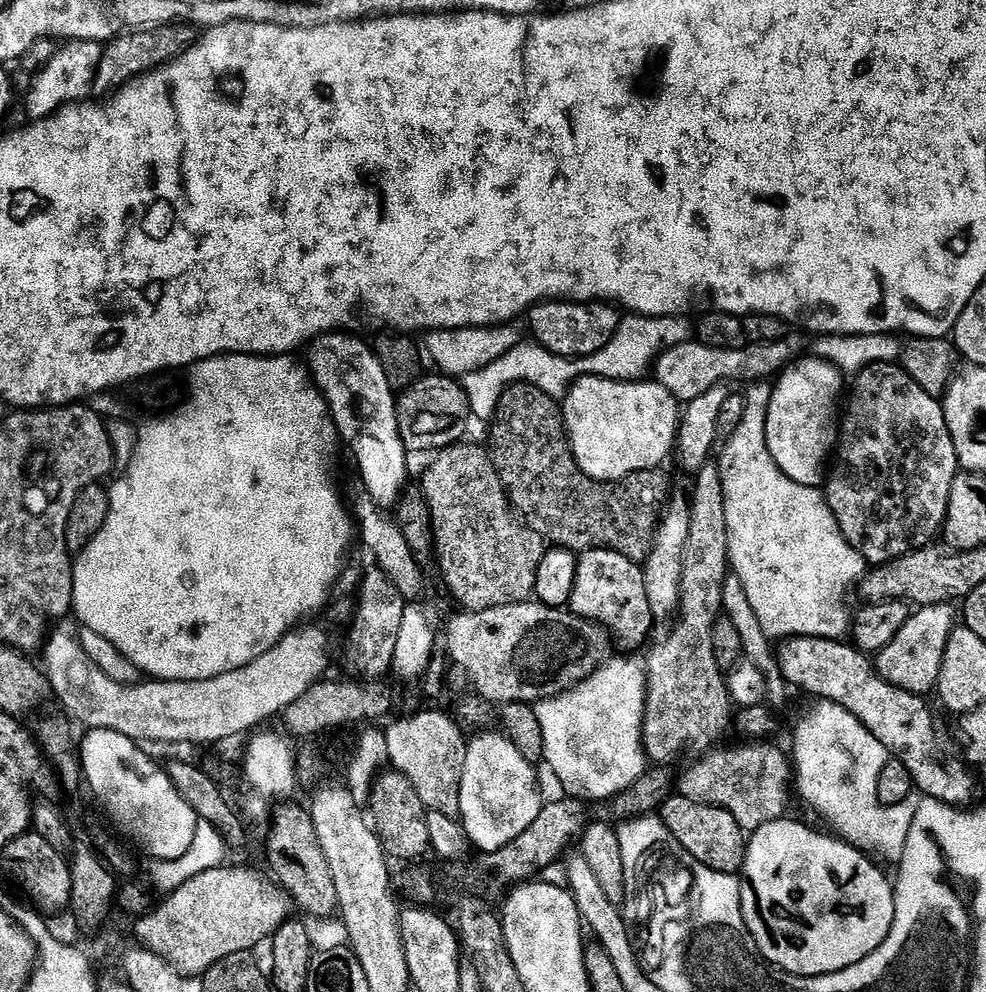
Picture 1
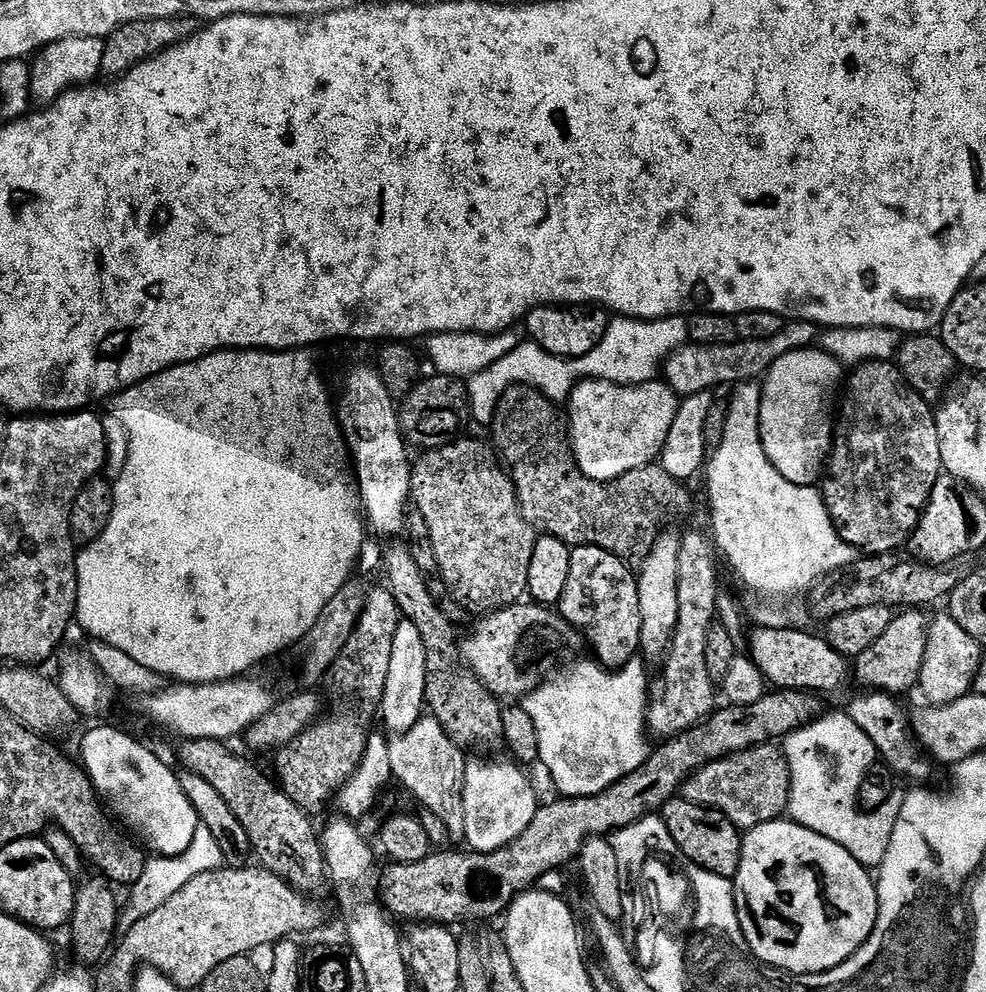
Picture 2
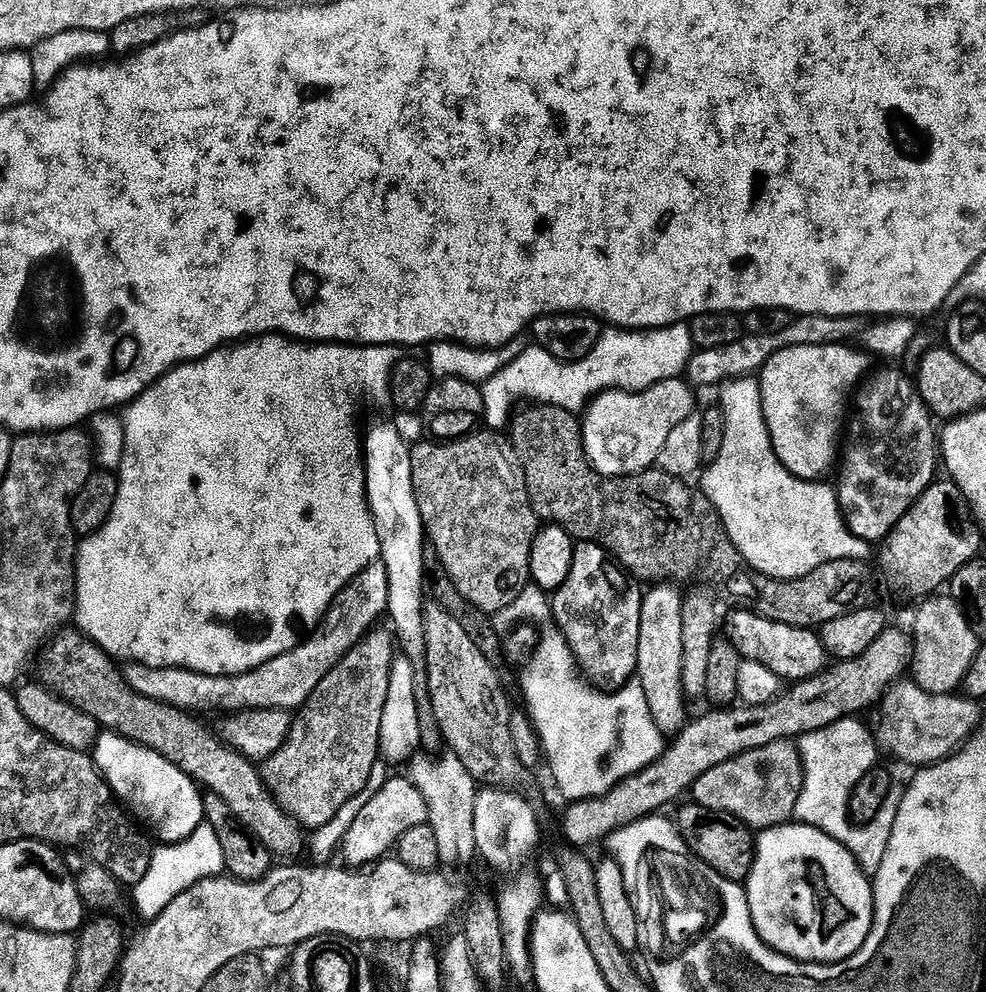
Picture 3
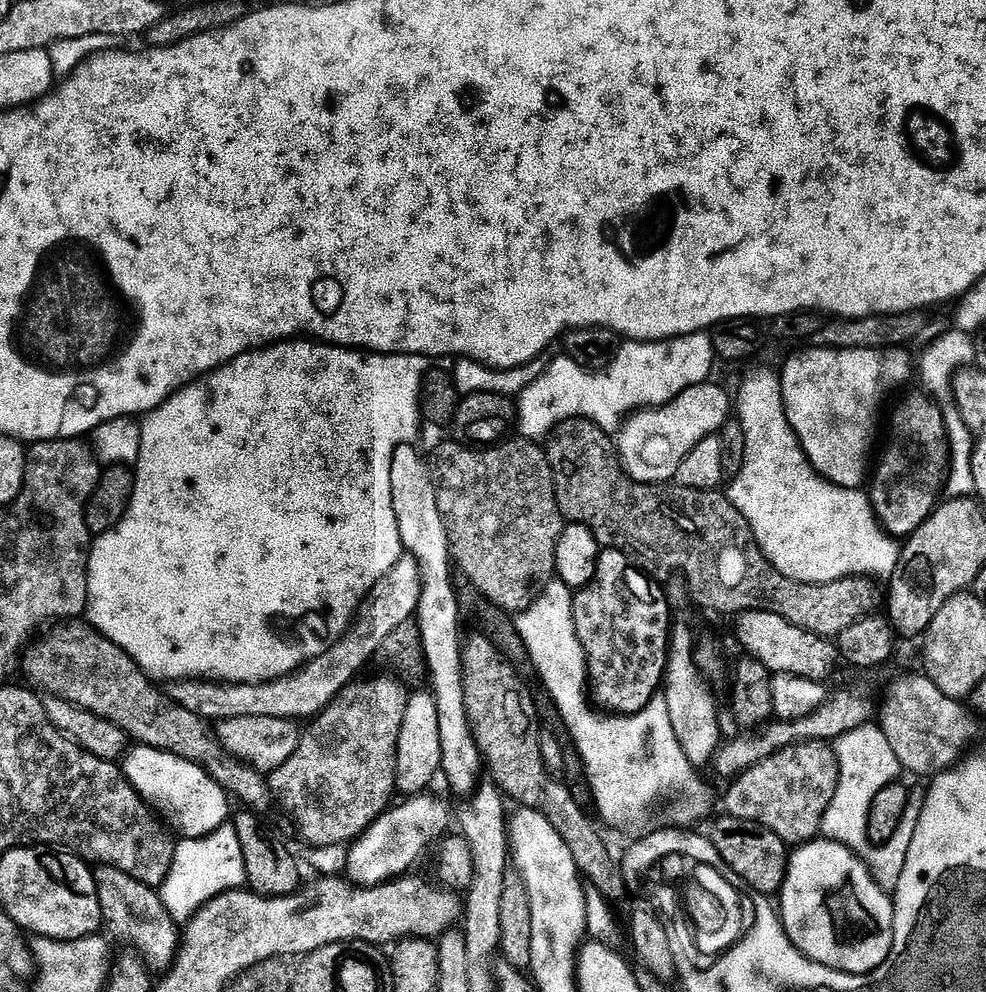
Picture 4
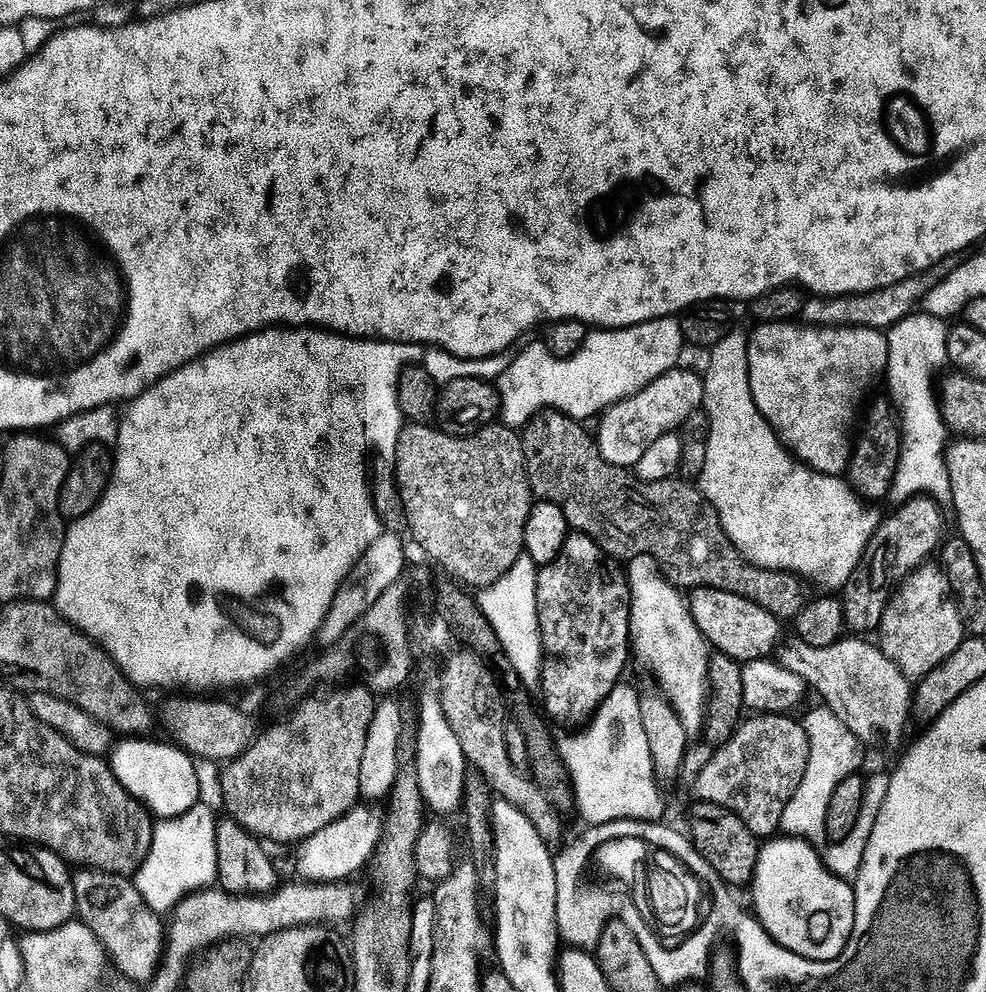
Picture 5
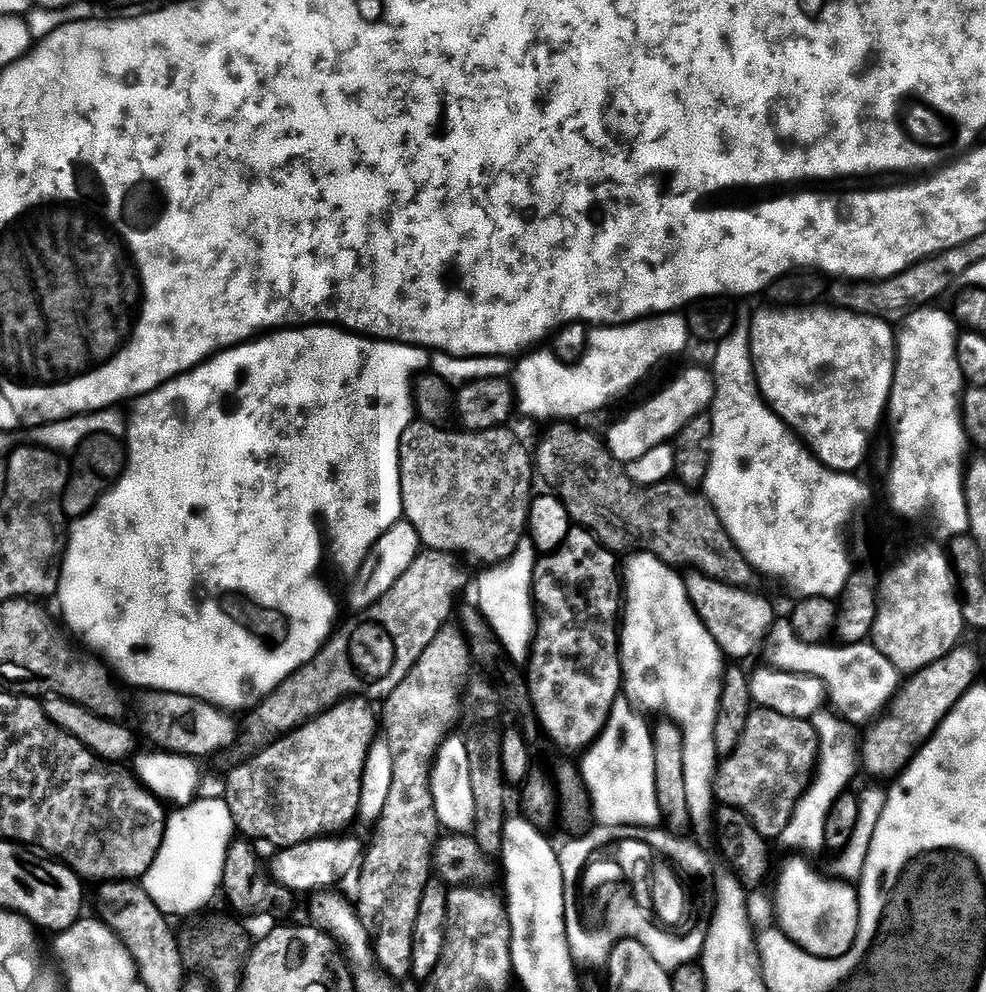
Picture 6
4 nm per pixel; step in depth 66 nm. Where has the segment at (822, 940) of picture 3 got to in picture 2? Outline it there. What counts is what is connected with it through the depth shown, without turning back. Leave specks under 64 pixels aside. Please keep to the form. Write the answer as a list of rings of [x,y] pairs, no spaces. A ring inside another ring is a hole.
[[[784,818],[771,820],[747,833],[736,886],[742,926],[746,926],[750,942],[754,942],[758,954],[767,964],[773,964],[791,976],[829,973],[855,959],[855,955],[867,949],[879,933],[884,909],[879,871],[868,872],[868,920],[860,924],[860,912],[852,916],[852,908],[848,908],[848,916],[844,916],[844,896],[848,896],[844,888],[848,888],[848,884],[840,884],[840,892],[836,892],[836,872],[828,876],[824,868],[840,868],[836,860],[852,860],[852,868],[864,868],[865,857],[831,835],[819,836],[800,824],[787,824],[786,821]]]

